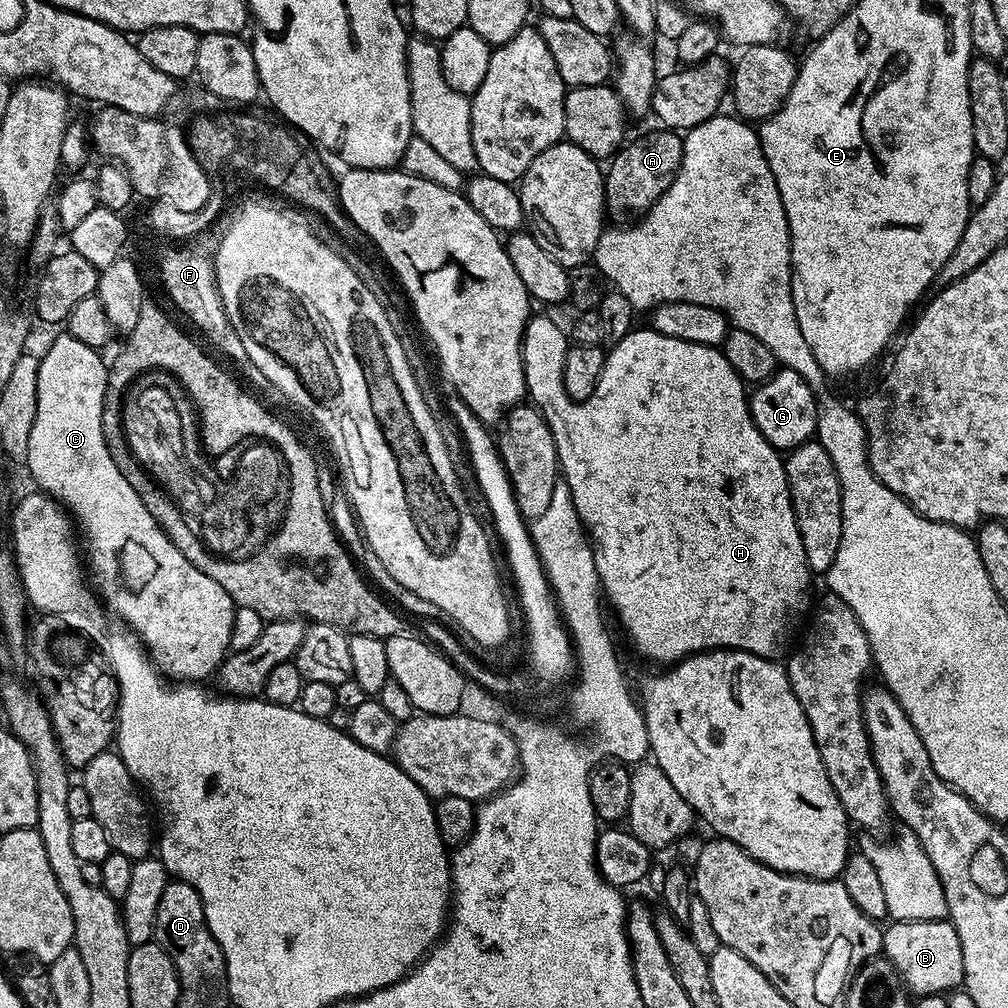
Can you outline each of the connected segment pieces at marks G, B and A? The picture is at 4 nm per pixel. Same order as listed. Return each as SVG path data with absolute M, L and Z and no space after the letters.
M781 367L768 380L751 389L748 409L763 436L777 450L791 450L808 443L816 435L816 395L802 374Z
M897 920L887 927L883 929L883 959L889 960L894 970L898 970L913 997L939 996L963 985L962 942L951 920Z
M676 130L648 132L636 141L625 143L611 157L612 165L606 168L604 178L604 207L607 215L616 222L636 222L670 190L680 169L684 153L684 136Z

